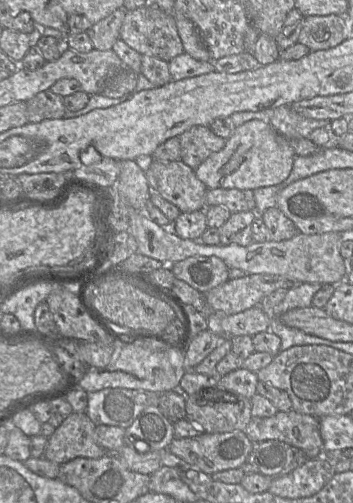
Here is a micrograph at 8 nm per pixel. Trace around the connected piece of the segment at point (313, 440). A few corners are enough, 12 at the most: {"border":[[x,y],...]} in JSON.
{"border":[[293,409],[252,417],[253,443],[288,443],[325,456],[319,419]]}

